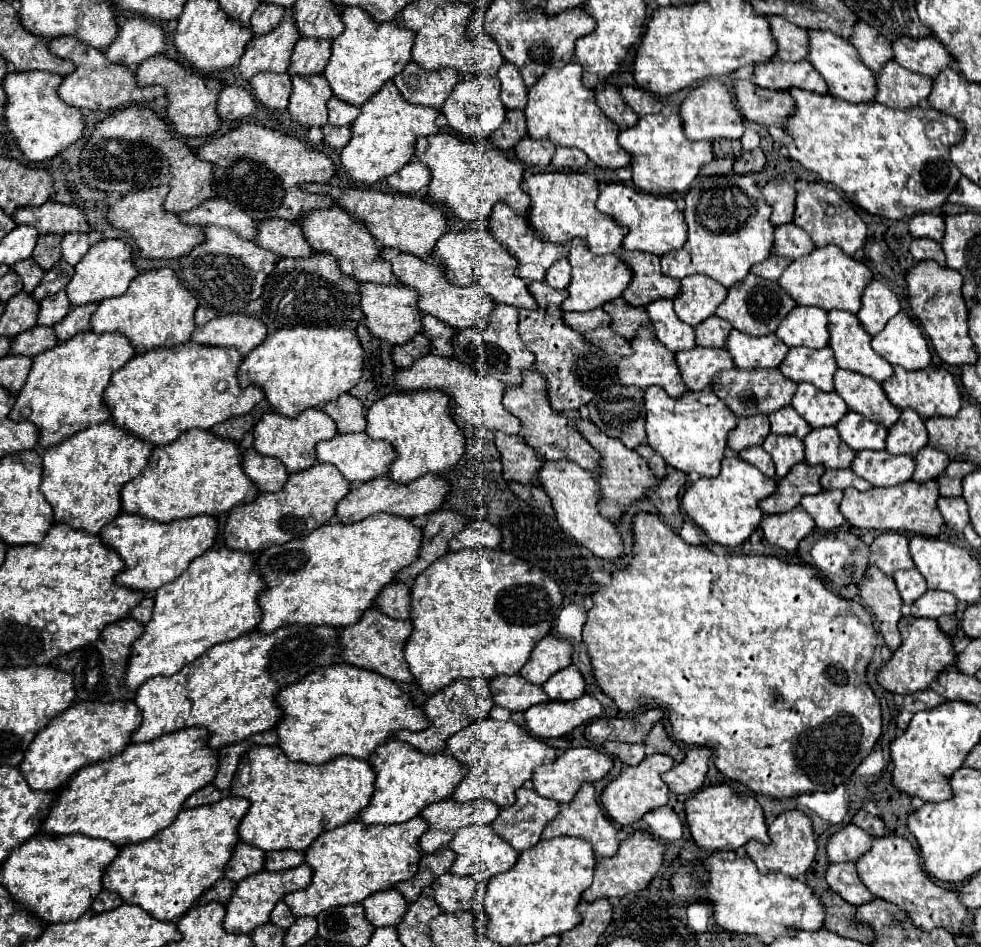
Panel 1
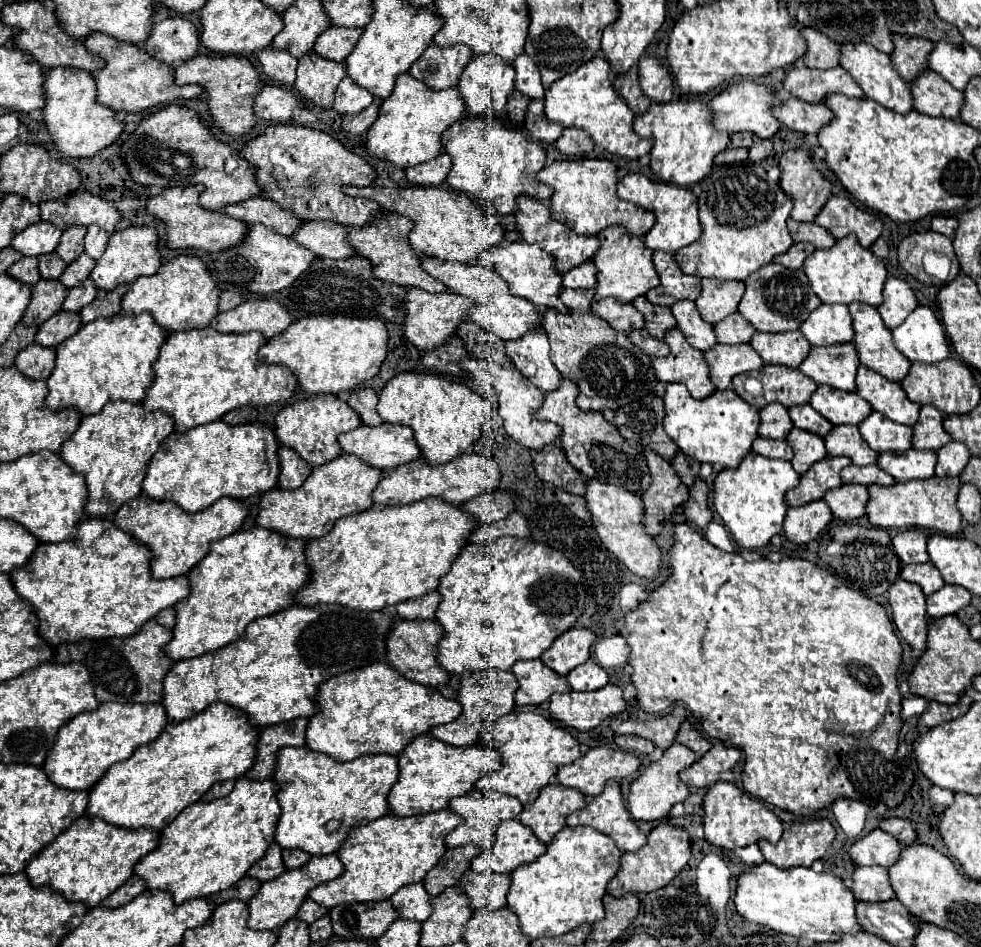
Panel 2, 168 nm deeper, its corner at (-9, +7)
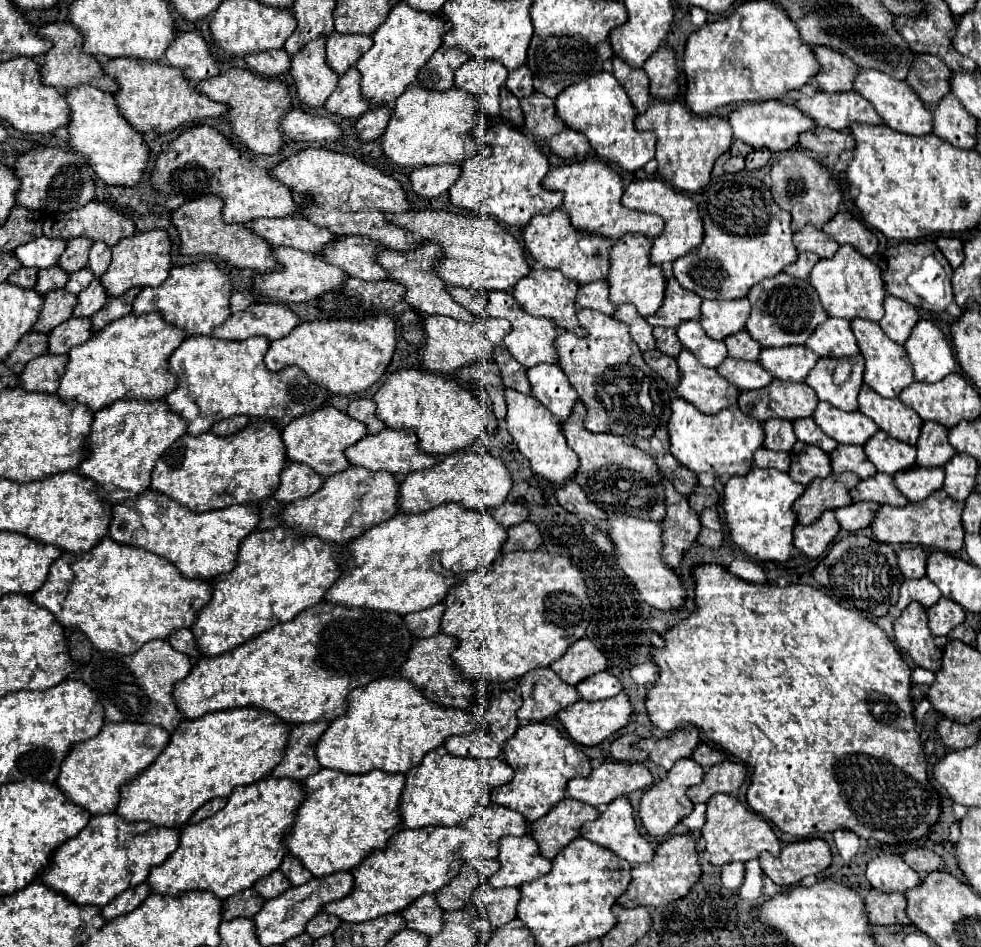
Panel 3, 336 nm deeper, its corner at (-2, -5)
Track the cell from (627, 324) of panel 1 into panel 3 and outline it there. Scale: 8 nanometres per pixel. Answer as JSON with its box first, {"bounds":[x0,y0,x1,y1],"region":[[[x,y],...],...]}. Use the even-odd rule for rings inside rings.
{"bounds":[655,328,683,358],"region":[[[655,328],[655,338],[657,338],[657,350],[671,356],[671,358],[677,358],[679,352],[683,350],[679,338],[677,338],[677,332],[675,330],[665,330],[665,328]]]}

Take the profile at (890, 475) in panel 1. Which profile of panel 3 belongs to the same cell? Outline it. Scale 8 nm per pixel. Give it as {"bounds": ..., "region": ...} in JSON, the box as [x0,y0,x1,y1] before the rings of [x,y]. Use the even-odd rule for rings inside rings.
{"bounds":[893,468,945,502],"region":[[[911,468],[907,472],[899,472],[893,476],[897,488],[909,502],[923,502],[929,494],[943,488],[945,470],[943,468]]]}

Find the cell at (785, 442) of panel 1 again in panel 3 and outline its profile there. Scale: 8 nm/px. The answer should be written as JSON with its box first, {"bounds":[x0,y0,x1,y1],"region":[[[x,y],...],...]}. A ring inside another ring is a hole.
{"bounds":[789,442,831,486],"region":[[[797,442],[791,450],[791,470],[789,476],[807,486],[815,478],[827,478],[831,474],[831,458],[817,446]]]}

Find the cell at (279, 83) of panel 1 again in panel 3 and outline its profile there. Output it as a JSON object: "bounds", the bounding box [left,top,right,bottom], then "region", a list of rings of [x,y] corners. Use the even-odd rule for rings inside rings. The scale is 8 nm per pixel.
{"bounds":[245,50,291,78],"region":[[[269,50],[269,52],[259,52],[259,54],[247,54],[245,62],[249,64],[253,72],[265,78],[275,78],[289,70],[291,58],[287,56],[285,50]]]}

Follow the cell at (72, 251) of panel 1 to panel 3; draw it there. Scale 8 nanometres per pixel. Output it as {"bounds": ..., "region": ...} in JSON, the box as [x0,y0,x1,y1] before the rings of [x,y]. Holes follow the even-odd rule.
{"bounds":[89,242,111,278],"region":[[[95,242],[89,252],[89,268],[99,278],[105,274],[111,262],[111,248],[105,242]]]}

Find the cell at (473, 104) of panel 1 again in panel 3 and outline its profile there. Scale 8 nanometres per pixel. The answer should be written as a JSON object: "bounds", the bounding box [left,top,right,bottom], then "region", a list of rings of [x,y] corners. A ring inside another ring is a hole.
{"bounds":[455,58,507,116],"region":[[[469,58],[455,70],[455,88],[469,92],[489,116],[499,114],[499,90],[507,80],[507,68],[489,58]]]}

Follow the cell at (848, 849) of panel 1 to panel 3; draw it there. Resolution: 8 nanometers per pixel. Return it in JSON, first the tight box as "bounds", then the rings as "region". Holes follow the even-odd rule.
{"bounds":[867,854,921,894],"region":[[[881,854],[867,864],[867,880],[885,894],[907,892],[921,884],[921,876],[899,856],[891,854]]]}

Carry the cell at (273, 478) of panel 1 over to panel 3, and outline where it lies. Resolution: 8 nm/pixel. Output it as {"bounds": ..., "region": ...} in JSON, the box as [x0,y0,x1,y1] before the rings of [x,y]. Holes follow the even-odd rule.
{"bounds":[275,462,325,504],"region":[[[291,462],[281,474],[281,486],[275,492],[275,500],[289,504],[293,500],[307,498],[307,496],[315,494],[317,490],[321,490],[323,482],[325,482],[325,478],[321,474],[313,472],[309,466]]]}

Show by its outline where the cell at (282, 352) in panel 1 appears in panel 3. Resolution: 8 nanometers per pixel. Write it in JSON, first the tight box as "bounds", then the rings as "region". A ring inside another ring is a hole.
{"bounds":[265,314,397,394],"region":[[[387,314],[365,320],[313,320],[301,322],[289,336],[271,342],[265,364],[269,370],[299,366],[315,384],[333,394],[357,394],[373,386],[387,370],[397,346],[395,322]]]}

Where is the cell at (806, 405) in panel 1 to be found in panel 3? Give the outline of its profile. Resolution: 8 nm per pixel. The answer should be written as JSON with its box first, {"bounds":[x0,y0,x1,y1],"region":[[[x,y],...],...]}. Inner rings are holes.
{"bounds":[813,402,879,446],"region":[[[821,402],[817,406],[813,420],[827,436],[837,440],[839,444],[863,446],[869,438],[875,436],[875,432],[879,432],[879,426],[865,414],[843,412],[827,402]]]}

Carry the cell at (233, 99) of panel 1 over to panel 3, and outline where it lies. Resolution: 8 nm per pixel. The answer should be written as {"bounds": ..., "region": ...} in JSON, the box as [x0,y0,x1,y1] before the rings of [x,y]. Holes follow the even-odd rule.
{"bounds":[281,110,343,142],"region":[[[291,110],[287,114],[289,116],[285,116],[281,126],[283,126],[283,132],[289,140],[297,140],[297,142],[329,140],[329,142],[337,142],[337,140],[343,138],[341,128],[325,116],[305,114],[301,110]]]}

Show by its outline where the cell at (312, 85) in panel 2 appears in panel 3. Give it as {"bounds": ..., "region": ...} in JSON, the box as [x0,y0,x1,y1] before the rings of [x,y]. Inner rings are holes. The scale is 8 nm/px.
{"bounds":[291,36,339,108],"region":[[[327,36],[311,40],[291,60],[291,74],[295,78],[297,96],[301,102],[313,108],[323,106],[339,82],[339,74],[331,70],[325,60],[325,42]]]}

